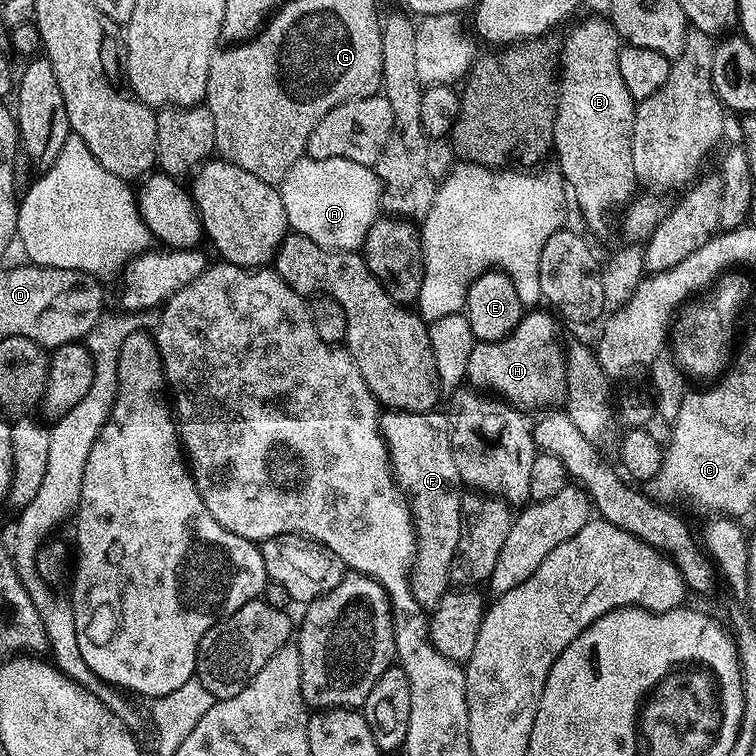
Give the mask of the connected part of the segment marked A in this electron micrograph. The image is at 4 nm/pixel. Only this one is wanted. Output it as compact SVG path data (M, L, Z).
M306 154L286 170L283 180L279 181L282 206L286 206L286 218L291 231L318 242L318 246L331 252L354 252L363 249L364 239L381 215L380 180L376 177L375 167L362 162L350 162L350 158L310 158Z

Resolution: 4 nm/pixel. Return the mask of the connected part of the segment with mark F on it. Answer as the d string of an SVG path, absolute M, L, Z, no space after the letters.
M443 411L380 413L380 432L392 461L392 475L406 501L416 532L416 557L409 575L414 602L434 610L450 591L450 562L458 546L462 481L450 446L448 418Z

